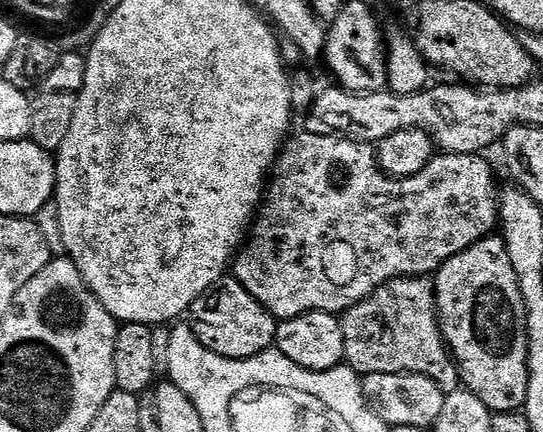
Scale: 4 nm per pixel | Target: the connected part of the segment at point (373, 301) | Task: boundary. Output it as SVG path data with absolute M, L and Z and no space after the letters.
M405 276L377 288L347 312L341 313L345 363L360 377L368 374L416 374L435 380L449 394L460 388L458 365L442 337L434 286L429 279Z

